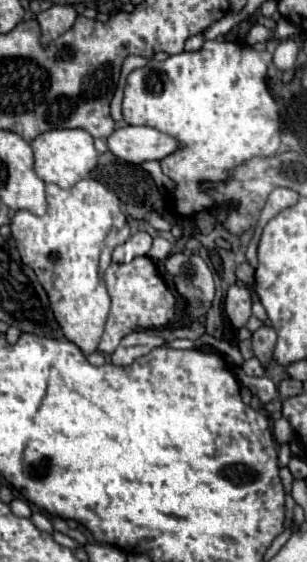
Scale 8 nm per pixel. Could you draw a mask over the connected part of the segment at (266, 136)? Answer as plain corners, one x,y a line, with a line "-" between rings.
205,41
203,49
195,53
183,51
169,55
165,61
151,59
147,67
129,73
123,95
123,119
129,125
155,127
167,135
173,135
183,144
179,151
166,157
163,162
163,173
177,183
175,207
181,207
183,215
195,215
197,211
213,207
211,197
199,189
199,183
223,181
227,179
227,171
231,167
251,157
269,157
277,153
281,145
281,117
279,105
265,85
269,63
269,51
257,51
233,41

